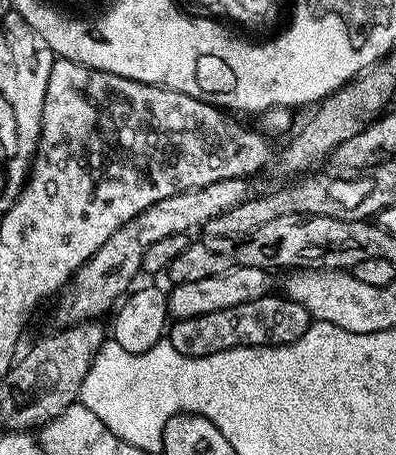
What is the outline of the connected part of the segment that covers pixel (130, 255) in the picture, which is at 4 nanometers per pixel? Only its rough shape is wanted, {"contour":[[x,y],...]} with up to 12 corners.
{"contour":[[246,177],[176,192],[119,226],[56,301],[58,325],[104,317],[143,254],[247,202]]}

